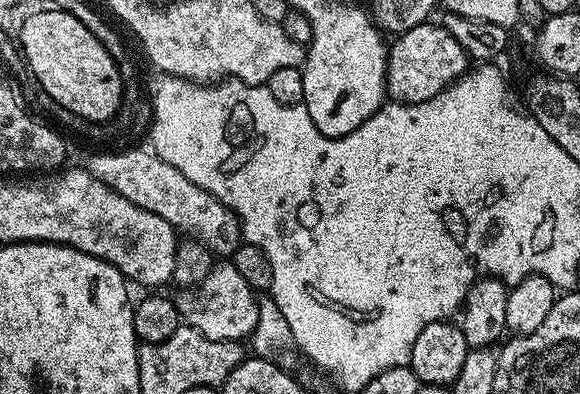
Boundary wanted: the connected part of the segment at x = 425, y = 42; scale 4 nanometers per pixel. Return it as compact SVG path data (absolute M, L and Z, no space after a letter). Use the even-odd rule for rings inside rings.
M428 20L417 28L409 28L390 43L387 52L387 94L396 102L424 102L456 82L468 69L465 48L461 48L461 44L457 44L443 26Z

